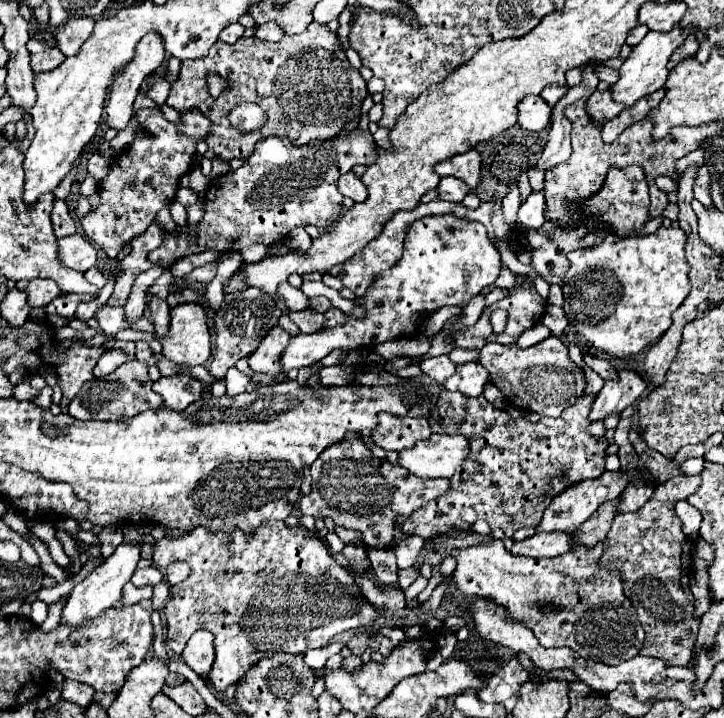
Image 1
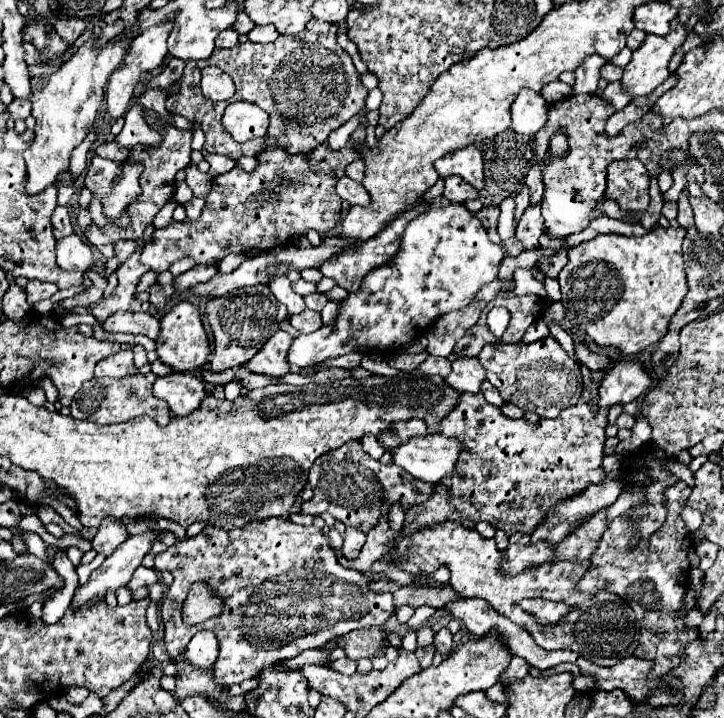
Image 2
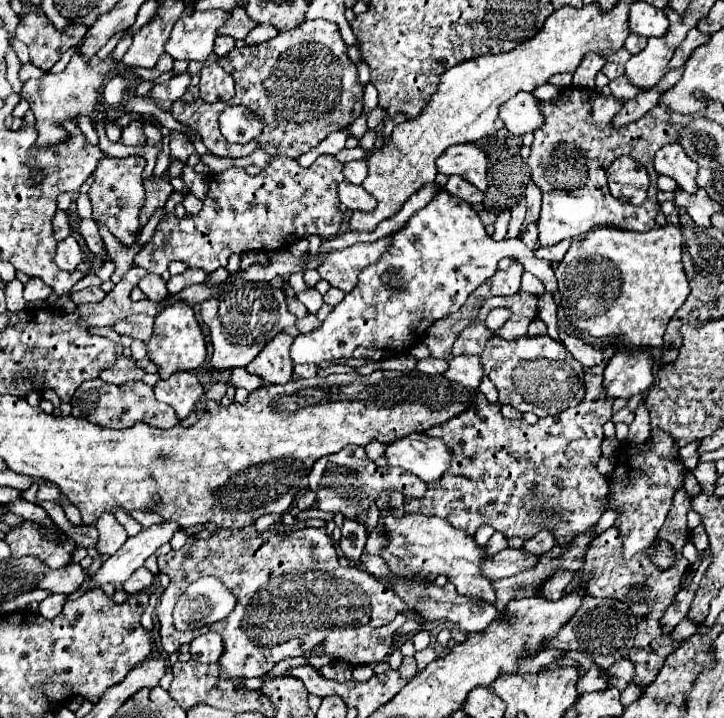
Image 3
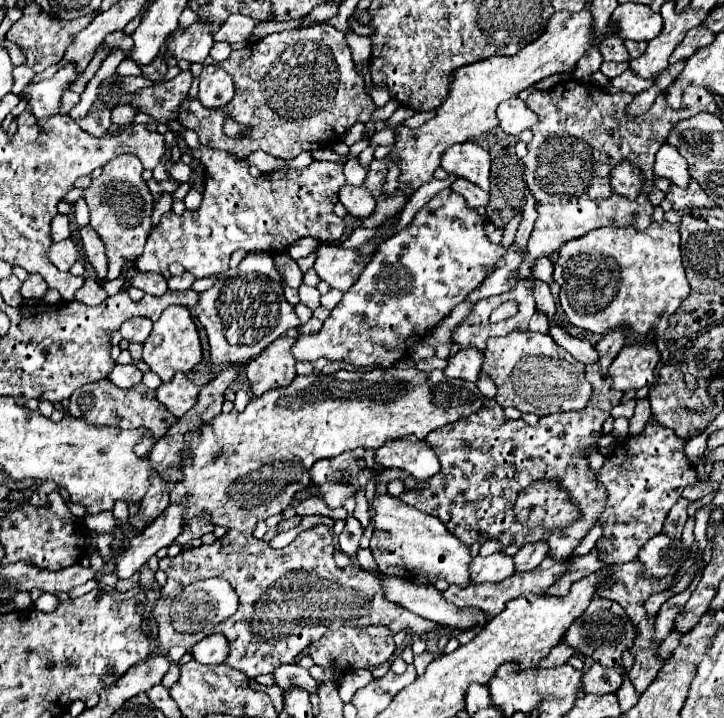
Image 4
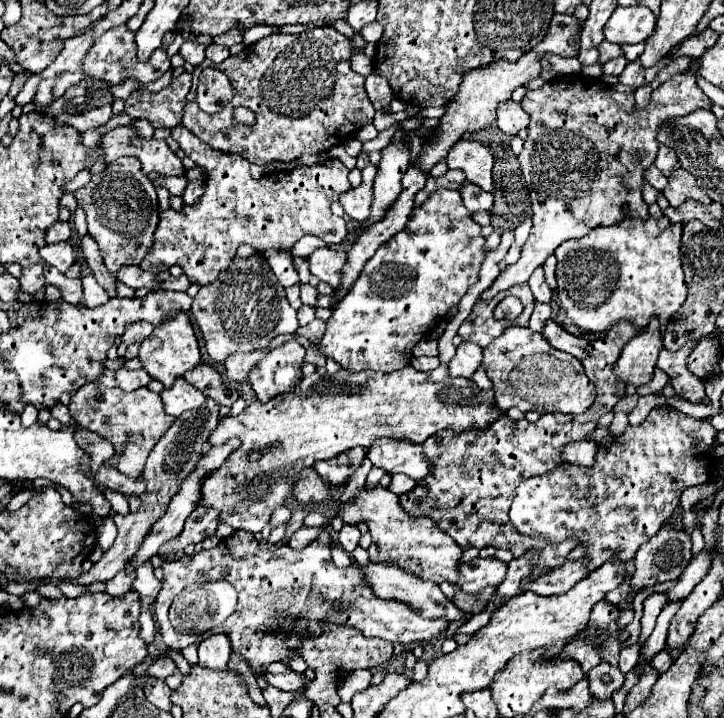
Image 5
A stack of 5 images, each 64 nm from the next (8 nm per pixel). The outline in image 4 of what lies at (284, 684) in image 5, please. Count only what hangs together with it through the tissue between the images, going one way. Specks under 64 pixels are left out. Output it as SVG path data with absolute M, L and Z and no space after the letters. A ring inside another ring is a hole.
M282 664L272 672L272 676L274 676L274 684L284 688L284 690L302 688L302 690L306 690L310 694L316 692L318 682L308 674L306 668L300 668L296 664Z

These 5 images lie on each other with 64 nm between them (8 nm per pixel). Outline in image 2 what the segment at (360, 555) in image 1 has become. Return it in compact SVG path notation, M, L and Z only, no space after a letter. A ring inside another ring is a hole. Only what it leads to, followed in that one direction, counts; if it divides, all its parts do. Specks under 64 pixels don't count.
M346 528L344 532L344 544L342 544L342 554L348 558L348 560L356 560L362 546L366 542L366 534L362 530L356 530L356 528Z

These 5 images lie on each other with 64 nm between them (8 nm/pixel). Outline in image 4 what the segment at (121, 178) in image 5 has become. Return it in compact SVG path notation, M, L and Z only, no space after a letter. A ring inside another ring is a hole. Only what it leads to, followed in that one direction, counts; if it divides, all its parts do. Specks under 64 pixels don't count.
M120 158L126 162L126 170L116 170L118 166L104 166L102 176L94 178L92 184L84 190L82 198L90 210L90 226L96 230L100 240L106 246L108 256L108 280L120 276L126 262L136 262L144 252L148 234L152 230L152 210L154 198L142 178L142 164L138 158Z

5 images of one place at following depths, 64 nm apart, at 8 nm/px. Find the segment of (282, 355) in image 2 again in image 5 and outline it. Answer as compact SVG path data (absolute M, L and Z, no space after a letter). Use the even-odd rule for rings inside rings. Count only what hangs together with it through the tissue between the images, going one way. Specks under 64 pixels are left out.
M296 340L266 354L250 372L250 384L260 402L268 402L278 394L292 392L302 378L306 350Z

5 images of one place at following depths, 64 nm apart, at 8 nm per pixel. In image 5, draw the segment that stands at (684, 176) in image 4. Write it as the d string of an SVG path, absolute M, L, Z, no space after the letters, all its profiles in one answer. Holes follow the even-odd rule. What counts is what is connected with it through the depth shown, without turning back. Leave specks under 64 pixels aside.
M660 146L660 148L658 148L654 164L656 164L656 168L662 170L664 174L668 174L672 168L680 168L680 164L678 164L678 160L676 160L676 154L674 154L668 146Z

